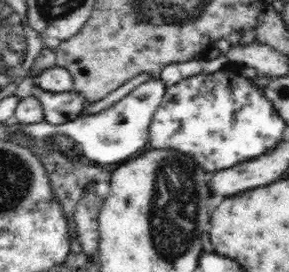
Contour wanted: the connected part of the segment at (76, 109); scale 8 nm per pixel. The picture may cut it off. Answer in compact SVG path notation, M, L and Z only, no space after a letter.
M37 84L34 87L34 97L41 102L44 120L57 125L74 120L82 114L87 101L85 96L74 91L55 93L45 91Z

